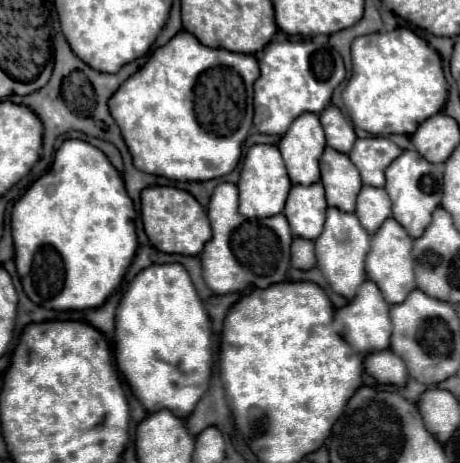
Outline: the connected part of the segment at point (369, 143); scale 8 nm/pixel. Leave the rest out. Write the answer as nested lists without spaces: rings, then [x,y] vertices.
[[[372,136],[364,140],[358,138],[348,156],[366,186],[384,186],[384,170],[394,158],[398,158],[398,154],[402,154],[402,150],[392,140]]]

